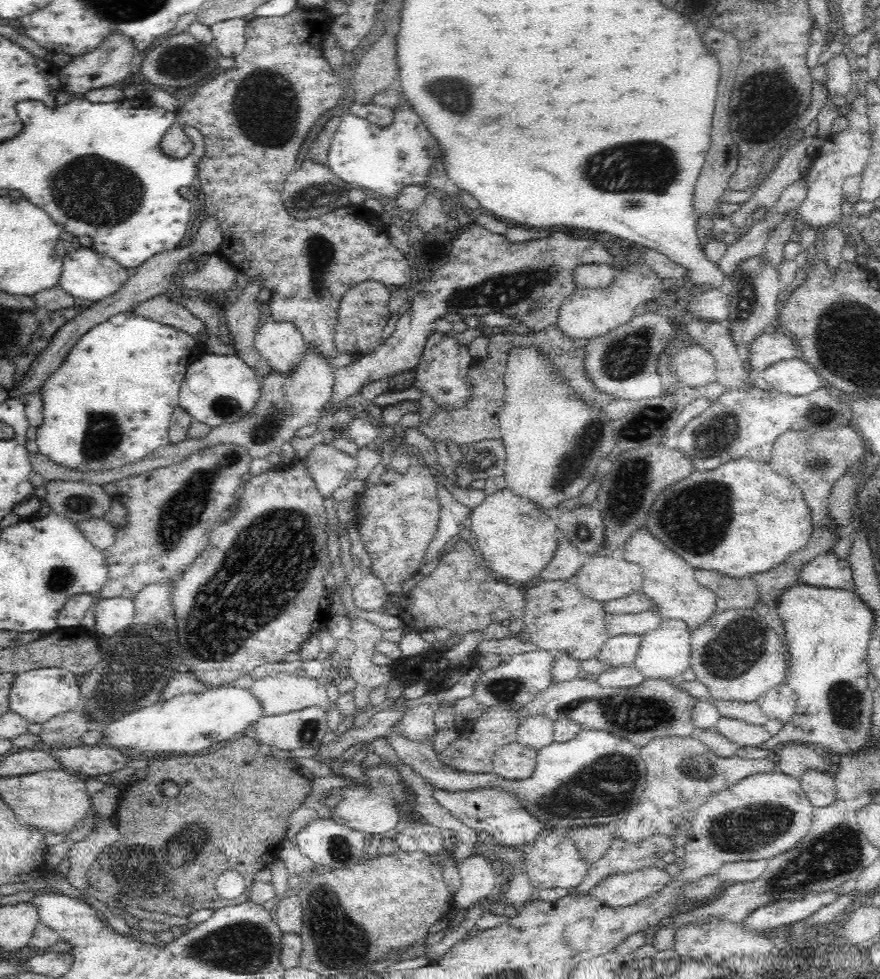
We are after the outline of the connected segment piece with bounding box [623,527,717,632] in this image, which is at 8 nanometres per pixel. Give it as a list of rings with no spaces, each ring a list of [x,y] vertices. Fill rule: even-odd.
[[[646,528],[637,530],[624,545],[624,558],[642,567],[642,592],[654,601],[655,612],[663,619],[678,619],[688,625],[690,632],[703,625],[715,612],[717,596],[703,587],[695,577],[695,570],[674,551],[664,547]]]

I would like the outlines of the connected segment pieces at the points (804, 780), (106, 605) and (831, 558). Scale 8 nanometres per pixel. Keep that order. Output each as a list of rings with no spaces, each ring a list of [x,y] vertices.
[[[806,770],[798,782],[813,804],[813,808],[830,806],[836,800],[836,787],[829,772]]]
[[[124,597],[97,598],[95,609],[95,630],[98,635],[114,636],[118,631],[130,626],[134,618],[134,601]]]
[[[832,550],[817,556],[798,572],[798,584],[854,591],[854,577],[848,559],[840,559]]]

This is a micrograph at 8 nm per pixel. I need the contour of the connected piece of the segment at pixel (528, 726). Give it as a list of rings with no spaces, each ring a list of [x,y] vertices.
[[[542,714],[529,717],[517,728],[517,743],[540,751],[554,741],[554,724],[554,721]]]

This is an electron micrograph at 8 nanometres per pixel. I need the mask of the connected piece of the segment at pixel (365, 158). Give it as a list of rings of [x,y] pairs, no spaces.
[[[401,98],[393,111],[394,121],[384,128],[370,123],[363,114],[345,112],[340,116],[340,124],[328,150],[328,167],[336,176],[382,201],[396,201],[406,186],[429,182],[432,164],[442,158],[440,143],[436,144],[436,138],[426,129],[418,114],[412,111],[406,99]]]

